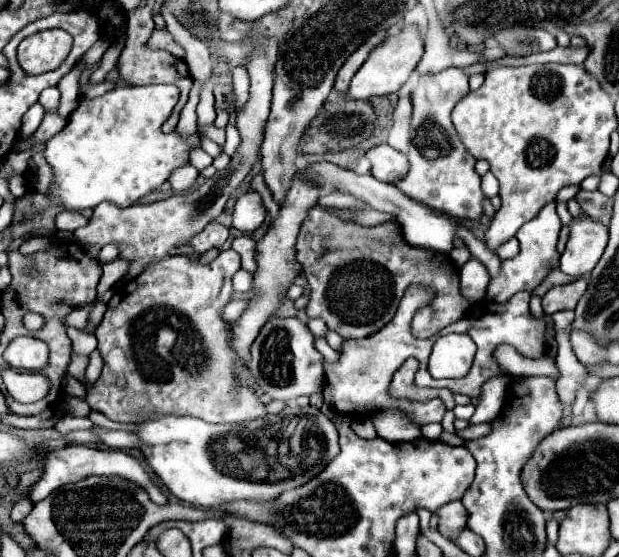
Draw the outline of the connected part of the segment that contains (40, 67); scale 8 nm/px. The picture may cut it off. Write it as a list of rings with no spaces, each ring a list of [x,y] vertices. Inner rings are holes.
[[[49,29],[33,33],[19,43],[17,59],[25,73],[37,75],[57,69],[73,45],[73,38],[62,29]]]

